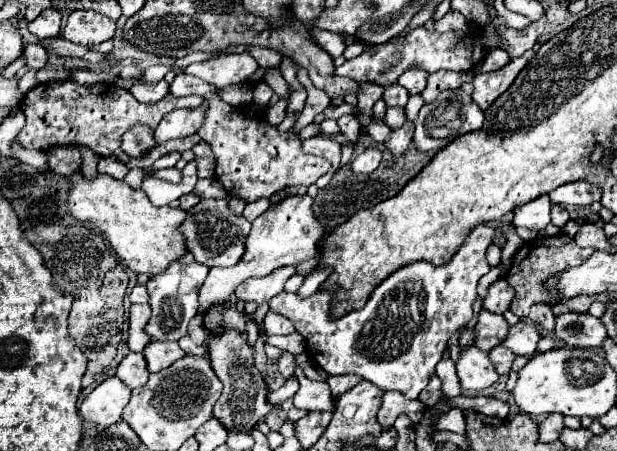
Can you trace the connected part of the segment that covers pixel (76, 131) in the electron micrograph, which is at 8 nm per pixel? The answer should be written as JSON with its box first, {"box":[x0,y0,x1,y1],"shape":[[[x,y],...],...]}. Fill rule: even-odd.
{"box":[17,79,203,169],"shape":[[[71,79],[63,81],[47,81],[39,83],[33,87],[29,93],[23,95],[19,109],[25,115],[25,127],[17,135],[17,143],[25,149],[35,149],[35,151],[47,151],[51,147],[61,147],[61,145],[73,145],[73,147],[89,147],[93,153],[99,157],[115,157],[121,163],[125,163],[129,169],[135,167],[151,167],[153,161],[159,157],[171,153],[171,151],[187,151],[193,145],[197,145],[201,139],[199,135],[187,135],[181,139],[171,139],[167,143],[157,145],[151,153],[147,153],[143,159],[131,159],[125,155],[119,147],[121,135],[135,123],[145,123],[151,129],[159,125],[159,121],[173,109],[195,109],[203,103],[203,97],[197,95],[187,95],[187,97],[173,97],[167,93],[161,101],[157,103],[139,103],[129,91],[111,85],[111,83],[97,83],[97,85],[79,85]]]}

